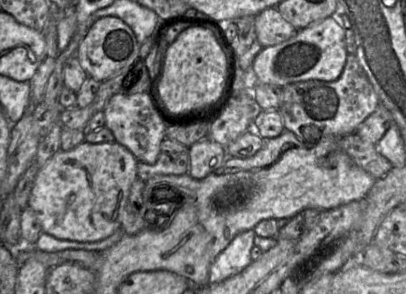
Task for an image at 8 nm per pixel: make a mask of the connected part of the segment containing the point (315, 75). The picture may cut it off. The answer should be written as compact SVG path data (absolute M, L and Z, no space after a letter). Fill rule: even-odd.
M331 16L298 30L294 36L280 44L263 48L255 57L252 69L259 83L281 88L308 80L329 82L339 78L347 56L345 30Z

